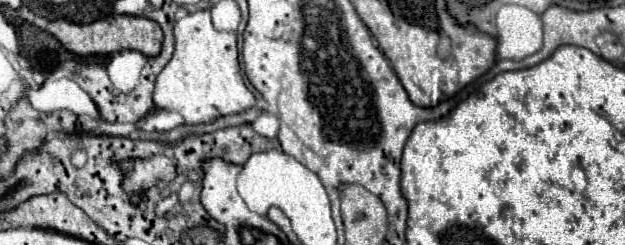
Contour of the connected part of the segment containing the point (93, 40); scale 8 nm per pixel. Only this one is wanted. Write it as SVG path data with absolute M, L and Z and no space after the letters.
M109 16L97 20L93 24L73 24L67 20L55 20L47 24L47 32L51 32L65 50L77 56L93 56L93 54L115 54L121 50L137 50L147 58L159 56L163 44L163 32L157 22L139 18L139 16Z

